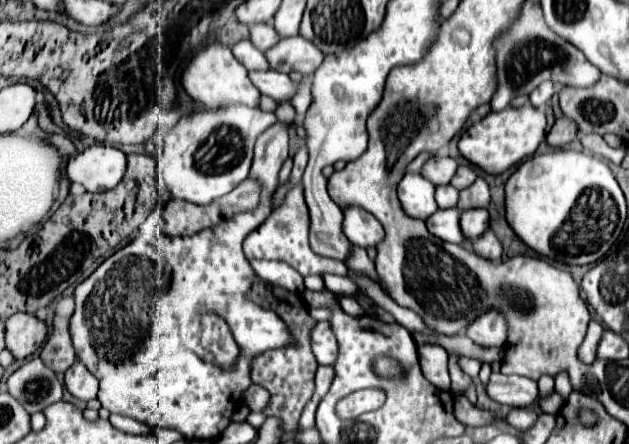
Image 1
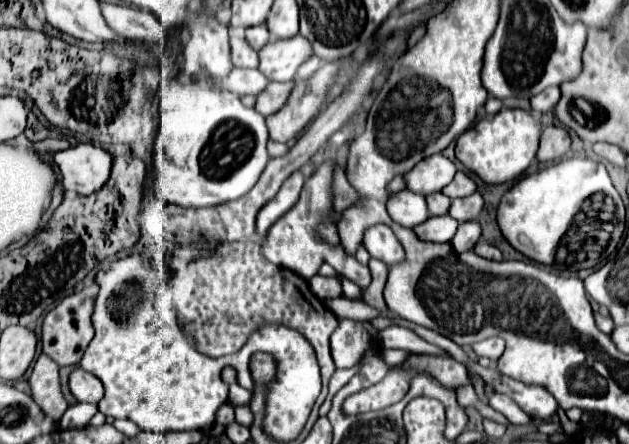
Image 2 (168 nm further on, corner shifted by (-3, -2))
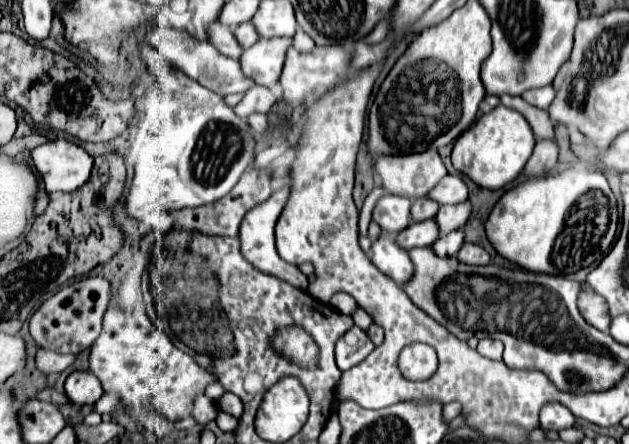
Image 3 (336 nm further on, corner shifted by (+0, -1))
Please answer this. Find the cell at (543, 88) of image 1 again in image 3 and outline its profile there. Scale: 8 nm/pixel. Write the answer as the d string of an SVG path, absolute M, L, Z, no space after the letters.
M546 85L546 87L540 87L540 89L532 89L528 93L522 93L524 101L528 101L530 105L536 105L540 109L548 109L550 103L554 101L556 97L556 91L552 85Z

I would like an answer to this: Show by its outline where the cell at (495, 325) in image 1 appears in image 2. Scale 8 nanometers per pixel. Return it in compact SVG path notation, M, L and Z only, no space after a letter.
M487 338L483 342L473 344L473 350L477 356L487 356L491 360L499 360L505 350L505 342L503 342L503 338Z

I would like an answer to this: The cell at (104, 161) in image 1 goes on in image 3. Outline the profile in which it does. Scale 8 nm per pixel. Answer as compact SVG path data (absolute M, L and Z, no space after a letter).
M56 139L44 143L30 153L34 167L44 179L44 189L54 191L76 191L92 175L94 159L76 143Z

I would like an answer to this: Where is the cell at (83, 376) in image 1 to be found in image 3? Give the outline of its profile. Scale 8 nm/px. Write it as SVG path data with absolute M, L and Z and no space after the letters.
M74 371L64 383L68 399L76 405L92 405L102 397L102 385L90 371Z

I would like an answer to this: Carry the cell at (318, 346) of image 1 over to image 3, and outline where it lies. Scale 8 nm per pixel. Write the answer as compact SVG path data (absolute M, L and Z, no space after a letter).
M358 325L352 327L346 335L336 341L336 365L340 371L346 371L358 363L362 363L374 349L368 333Z

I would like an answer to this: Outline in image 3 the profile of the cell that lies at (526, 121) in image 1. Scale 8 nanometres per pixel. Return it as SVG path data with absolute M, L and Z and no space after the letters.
M498 105L496 109L484 113L478 121L474 121L470 129L466 129L456 139L452 149L452 165L484 189L502 189L522 173L526 161L532 155L532 149L534 133L528 121L520 113Z

